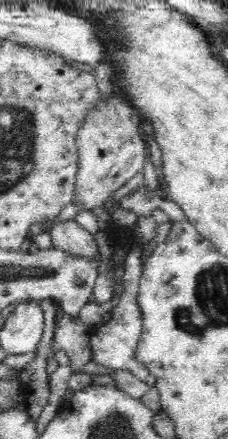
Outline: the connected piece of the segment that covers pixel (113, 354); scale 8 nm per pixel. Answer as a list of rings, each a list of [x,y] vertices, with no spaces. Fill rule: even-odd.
[[[135,242],[129,249],[123,264],[125,275],[123,276],[123,284],[125,284],[125,292],[119,303],[113,309],[113,320],[107,325],[94,327],[91,329],[90,342],[90,360],[95,365],[103,365],[103,367],[113,369],[123,369],[130,371],[135,377],[141,381],[153,385],[156,382],[156,377],[149,371],[146,366],[140,365],[132,357],[136,350],[136,345],[139,343],[139,338],[142,332],[142,314],[138,302],[138,287],[143,274],[143,263],[139,256],[141,255],[142,247]]]

